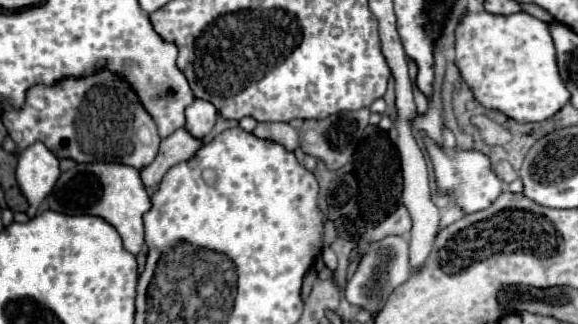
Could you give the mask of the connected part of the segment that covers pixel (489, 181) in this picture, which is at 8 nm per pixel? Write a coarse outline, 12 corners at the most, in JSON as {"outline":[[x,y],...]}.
{"outline":[[427,135],[437,191],[463,213],[503,193],[489,155],[447,151]]}

